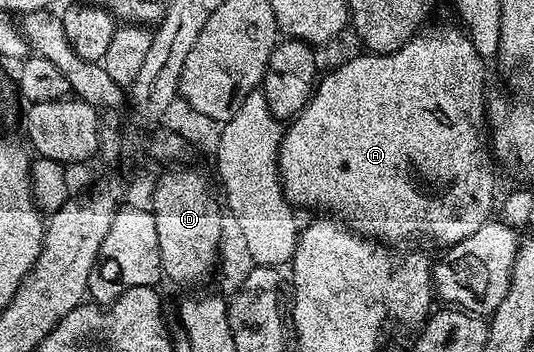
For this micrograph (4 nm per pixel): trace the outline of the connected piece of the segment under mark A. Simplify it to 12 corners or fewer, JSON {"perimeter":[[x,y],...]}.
{"perimeter":[[415,34],[324,74],[278,175],[383,245],[491,222],[487,60]]}

